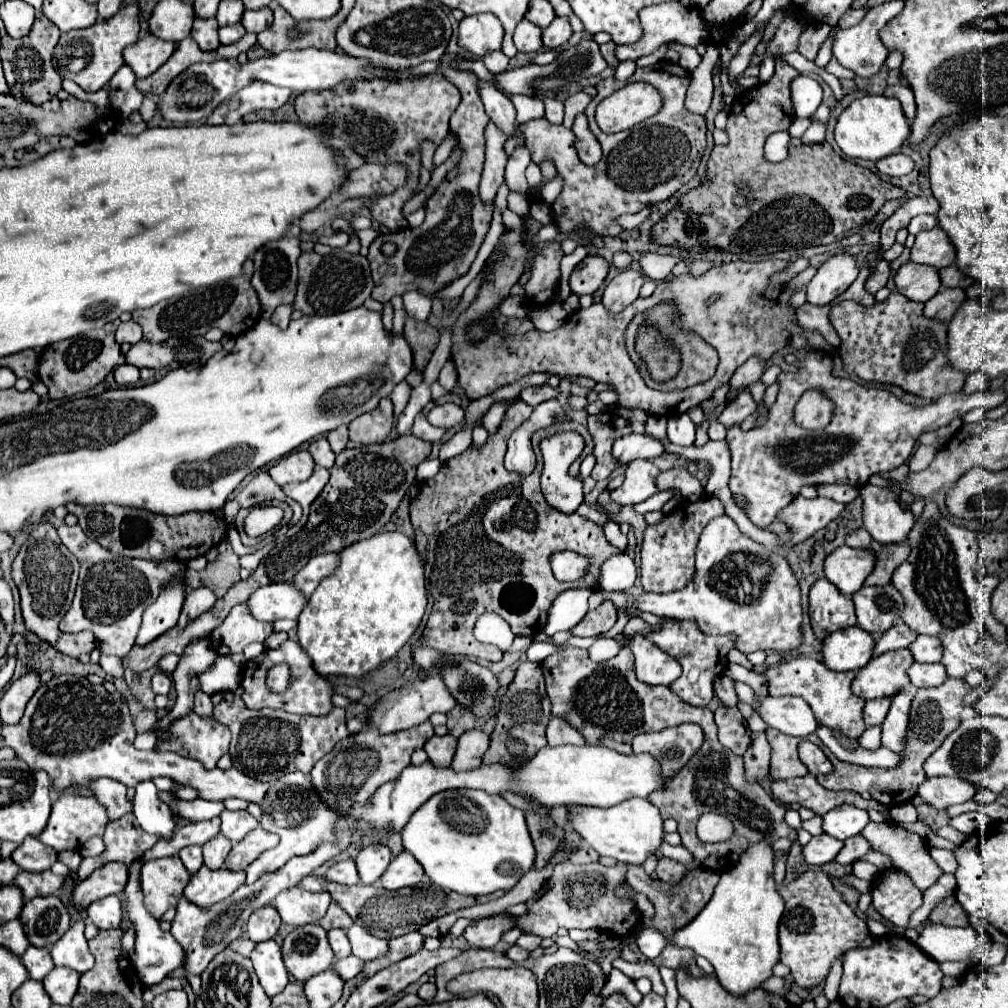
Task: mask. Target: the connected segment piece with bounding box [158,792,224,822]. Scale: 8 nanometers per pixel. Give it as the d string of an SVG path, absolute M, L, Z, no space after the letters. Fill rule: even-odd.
M158 792L160 800L164 800L164 804L168 804L168 808L172 810L172 814L176 814L182 820L188 822L200 822L200 820L212 820L216 816L220 816L220 812L224 810L222 802L208 802L208 800L174 800L174 796L170 792Z

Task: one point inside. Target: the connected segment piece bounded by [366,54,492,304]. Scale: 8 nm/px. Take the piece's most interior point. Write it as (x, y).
(433, 255)

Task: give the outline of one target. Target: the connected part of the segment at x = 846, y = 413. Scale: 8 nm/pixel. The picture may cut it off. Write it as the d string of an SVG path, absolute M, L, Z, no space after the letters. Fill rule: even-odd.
M818 350L818 352L808 352L806 360L800 362L798 372L782 372L778 376L780 382L780 392L776 402L770 406L770 414L768 420L762 428L752 428L748 432L742 432L738 426L728 430L726 442L730 446L732 452L732 476L730 476L730 490L734 494L742 494L748 500L746 512L748 518L758 526L758 528L766 528L776 514L786 508L800 492L802 486L812 484L848 484L848 486L864 486L866 480L872 474L882 474L882 472L890 472L894 468L898 468L900 464L904 464L904 460L910 456L916 438L922 432L932 432L938 430L942 426L948 426L954 418L964 416L966 412L974 410L974 408L984 408L990 410L998 404L1002 404L1006 400L1006 390L1004 386L996 388L996 390L986 390L986 392L976 392L976 394L966 394L966 392L954 392L948 396L940 396L940 400L934 400L922 408L914 408L908 406L904 402L900 402L892 392L882 390L882 388L870 388L870 386L862 386L850 378L834 378L830 376L832 372L832 358ZM808 388L820 388L828 398L832 398L834 402L834 418L832 422L822 428L822 430L802 430L792 422L792 410L794 404L798 402L798 398L802 396L804 390Z

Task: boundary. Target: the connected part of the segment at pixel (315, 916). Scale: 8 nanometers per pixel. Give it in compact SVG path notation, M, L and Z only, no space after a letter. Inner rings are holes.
M288 888L276 896L274 906L282 916L282 922L292 926L316 924L326 914L332 896L328 892L308 892L302 888Z

